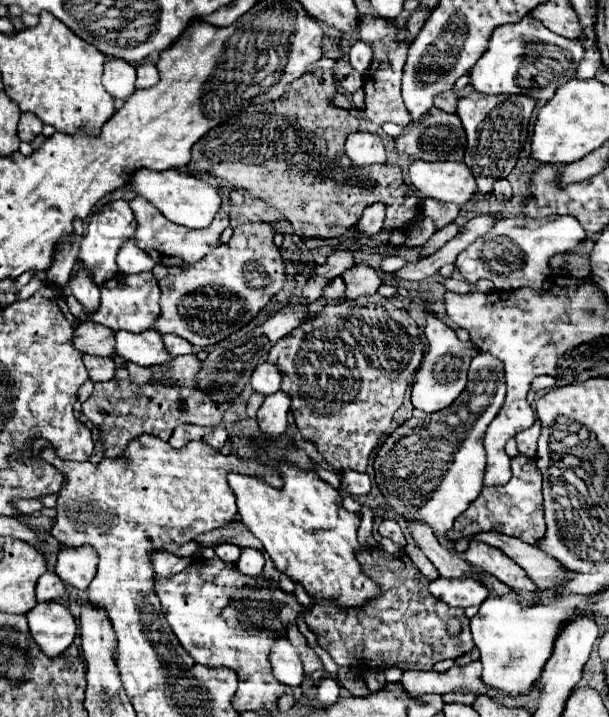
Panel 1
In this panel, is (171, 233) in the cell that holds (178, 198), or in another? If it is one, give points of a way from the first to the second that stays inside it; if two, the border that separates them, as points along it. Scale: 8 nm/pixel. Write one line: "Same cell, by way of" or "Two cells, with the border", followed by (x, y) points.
Two cells, with the border (136, 197), (143, 197), (171, 222), (194, 229), (209, 226), (216, 213), (223, 208)

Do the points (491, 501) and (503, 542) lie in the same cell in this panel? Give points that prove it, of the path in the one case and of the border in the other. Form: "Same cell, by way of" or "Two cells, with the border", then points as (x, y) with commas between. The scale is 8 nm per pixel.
Two cells, with the border (452, 543), (464, 537), (496, 530), (497, 532), (507, 534), (507, 536), (514, 536), (523, 542), (537, 545)

